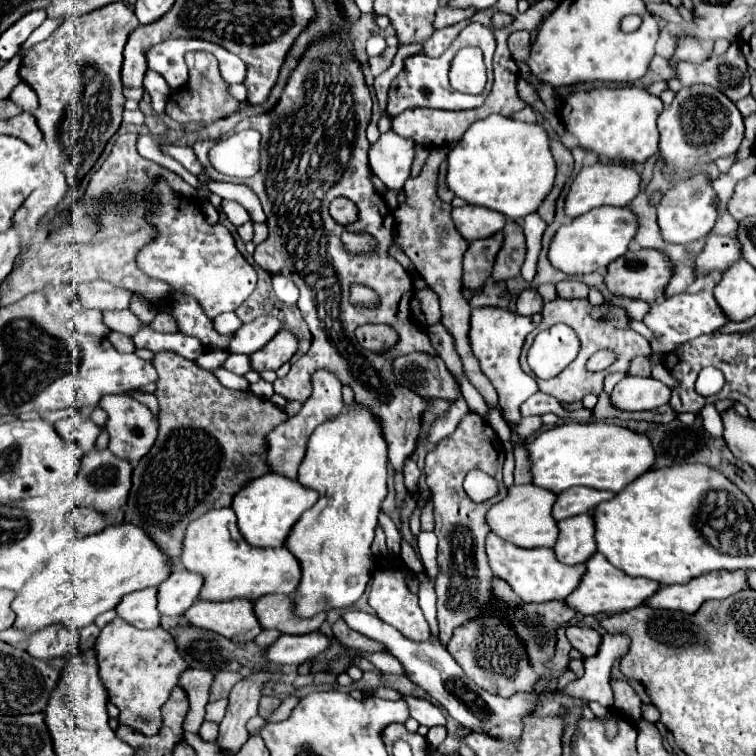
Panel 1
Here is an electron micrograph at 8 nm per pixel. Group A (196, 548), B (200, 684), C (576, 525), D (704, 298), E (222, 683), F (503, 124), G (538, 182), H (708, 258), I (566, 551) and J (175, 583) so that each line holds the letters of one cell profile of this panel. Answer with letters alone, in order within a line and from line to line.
A
B
C I
D
E
F G
H
J

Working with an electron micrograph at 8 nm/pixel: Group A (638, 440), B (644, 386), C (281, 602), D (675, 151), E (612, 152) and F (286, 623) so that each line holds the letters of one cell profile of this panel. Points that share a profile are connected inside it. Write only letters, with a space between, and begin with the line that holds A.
A
B
C F
D
E

